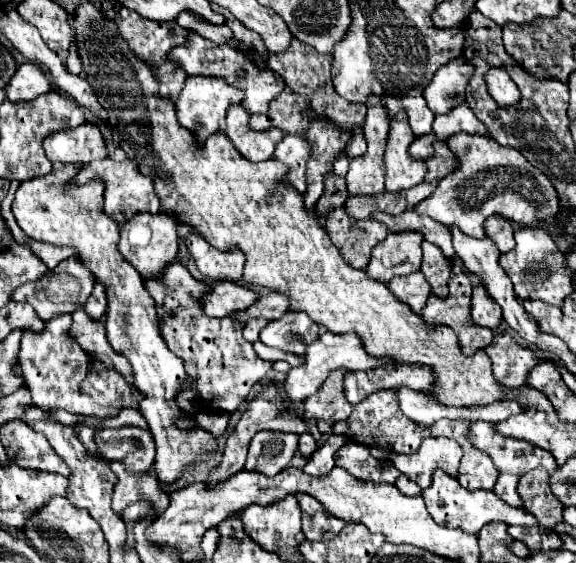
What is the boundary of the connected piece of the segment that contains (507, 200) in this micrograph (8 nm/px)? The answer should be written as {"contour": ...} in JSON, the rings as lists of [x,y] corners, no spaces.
{"contour":[[[457,133],[447,139],[447,147],[455,153],[459,167],[439,181],[427,201],[421,201],[415,207],[417,213],[429,215],[443,225],[457,225],[465,235],[477,239],[485,237],[483,223],[491,215],[503,215],[521,227],[531,227],[535,221],[555,217],[559,213],[555,187],[517,149],[503,147],[489,135],[479,133]]]}

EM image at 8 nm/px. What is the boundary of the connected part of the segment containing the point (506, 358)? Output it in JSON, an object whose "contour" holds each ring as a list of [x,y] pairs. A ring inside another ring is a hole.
{"contour":[[[507,331],[495,335],[485,353],[493,361],[495,381],[509,389],[527,385],[527,373],[539,363],[535,351],[517,345]]]}

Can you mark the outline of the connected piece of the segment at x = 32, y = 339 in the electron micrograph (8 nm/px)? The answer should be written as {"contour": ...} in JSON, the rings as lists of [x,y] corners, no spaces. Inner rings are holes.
{"contour":[[[55,315],[49,321],[45,321],[43,331],[31,333],[25,331],[21,337],[21,351],[19,351],[19,363],[23,369],[25,385],[31,389],[33,403],[43,409],[65,409],[69,413],[77,415],[95,415],[95,417],[117,417],[123,405],[97,405],[91,399],[83,399],[79,391],[79,383],[85,379],[89,369],[89,355],[83,353],[83,349],[69,337],[71,329],[71,315]]]}

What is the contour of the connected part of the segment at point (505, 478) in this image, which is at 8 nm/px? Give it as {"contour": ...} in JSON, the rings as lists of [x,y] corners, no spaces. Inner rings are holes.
{"contour":[[[499,473],[499,479],[497,479],[493,491],[495,491],[495,495],[499,495],[507,505],[511,505],[511,507],[523,507],[523,501],[521,501],[519,495],[517,495],[517,483],[519,483],[519,477],[509,475],[509,473]]]}

